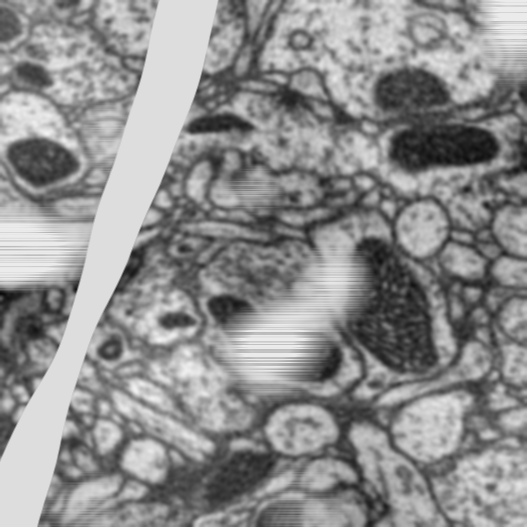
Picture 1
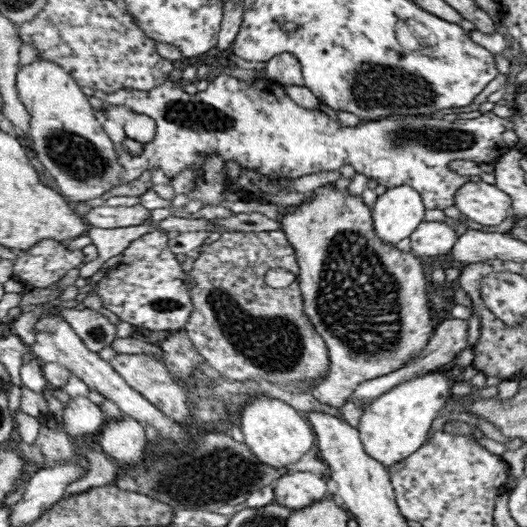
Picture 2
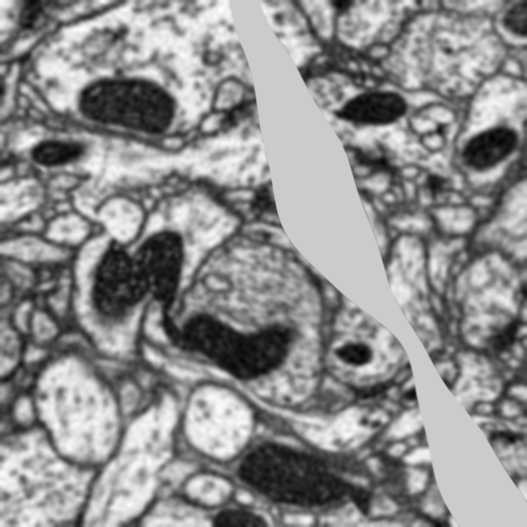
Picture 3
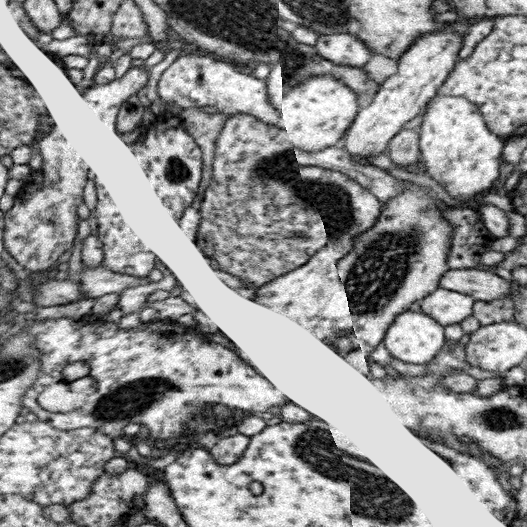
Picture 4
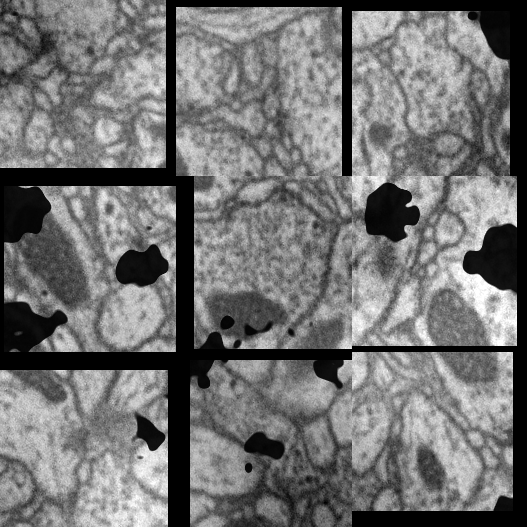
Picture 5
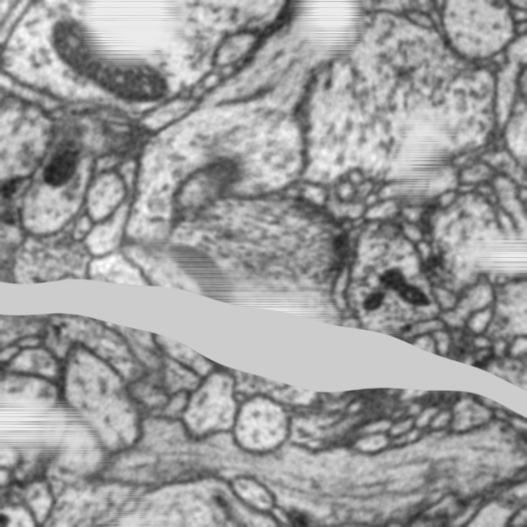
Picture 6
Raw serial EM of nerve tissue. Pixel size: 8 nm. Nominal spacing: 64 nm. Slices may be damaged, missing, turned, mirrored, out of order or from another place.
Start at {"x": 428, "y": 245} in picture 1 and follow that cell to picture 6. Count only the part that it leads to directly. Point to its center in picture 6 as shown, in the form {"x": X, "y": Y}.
{"x": 105, "y": 194}

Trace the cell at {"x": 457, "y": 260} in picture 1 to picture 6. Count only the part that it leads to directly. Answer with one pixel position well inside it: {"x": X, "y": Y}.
{"x": 105, "y": 238}

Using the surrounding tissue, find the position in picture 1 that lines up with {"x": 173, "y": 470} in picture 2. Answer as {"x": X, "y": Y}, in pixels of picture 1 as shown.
{"x": 197, "y": 478}

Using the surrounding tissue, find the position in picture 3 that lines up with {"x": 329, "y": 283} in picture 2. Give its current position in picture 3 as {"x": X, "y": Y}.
{"x": 170, "y": 278}

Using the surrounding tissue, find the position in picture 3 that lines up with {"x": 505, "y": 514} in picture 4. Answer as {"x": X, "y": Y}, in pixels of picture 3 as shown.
{"x": 26, "y": 66}

